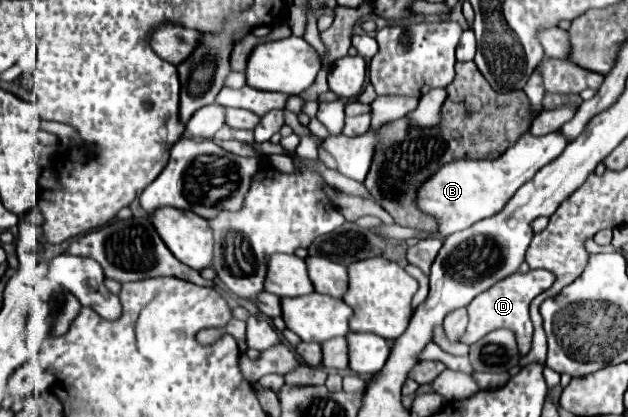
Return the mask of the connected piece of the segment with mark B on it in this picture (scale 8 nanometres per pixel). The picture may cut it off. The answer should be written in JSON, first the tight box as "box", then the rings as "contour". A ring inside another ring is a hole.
{"box":[418,132,566,238],"contour":[[[558,132],[538,138],[532,134],[524,134],[512,148],[506,150],[506,154],[496,160],[448,162],[446,166],[442,166],[442,170],[438,170],[438,174],[434,174],[418,188],[418,210],[430,214],[438,224],[438,236],[446,238],[458,230],[472,226],[482,218],[498,214],[502,206],[506,206],[506,202],[514,196],[514,192],[522,186],[520,176],[524,176],[524,182],[528,182],[542,166],[558,158],[558,154],[562,154],[566,146],[566,138],[562,138],[562,134]],[[488,180],[492,180],[492,184],[488,184]]]}

